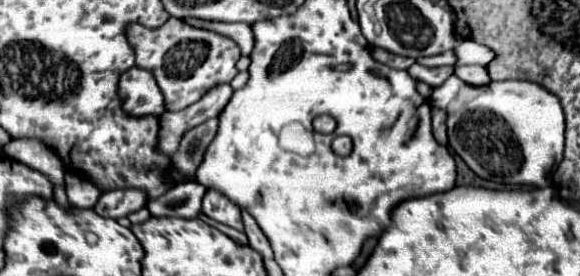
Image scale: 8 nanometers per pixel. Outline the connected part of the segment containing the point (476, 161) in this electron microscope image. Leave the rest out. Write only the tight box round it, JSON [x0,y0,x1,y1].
[430,77,564,189]

